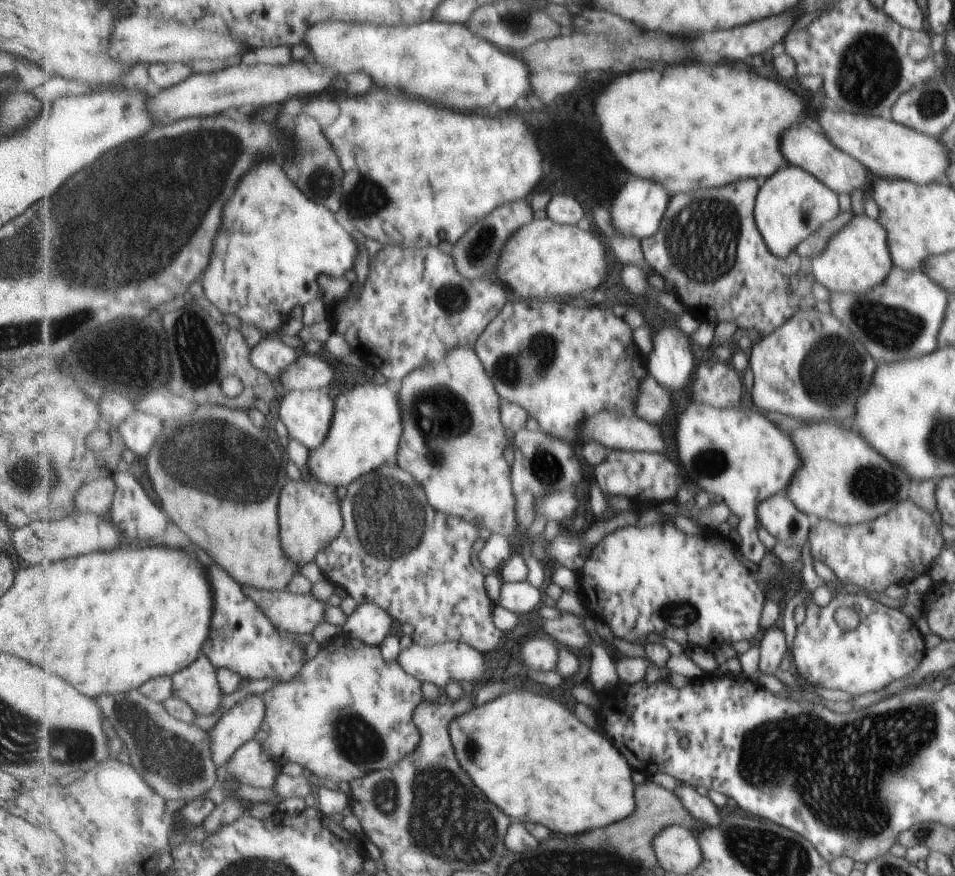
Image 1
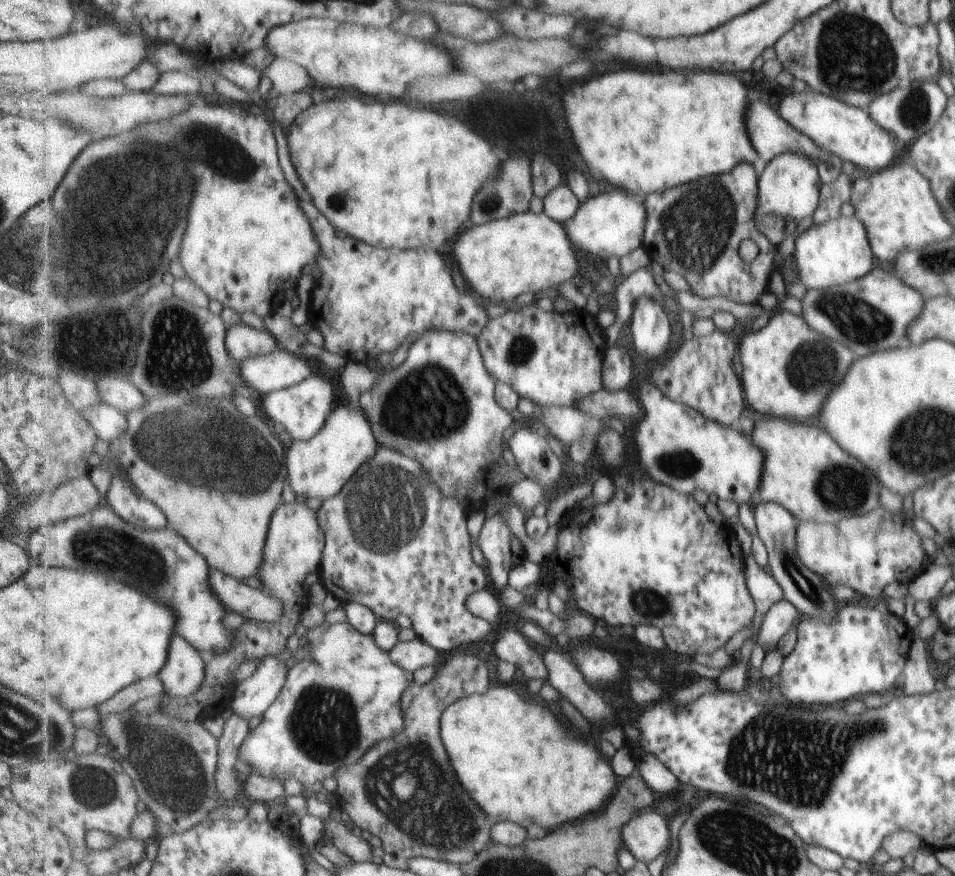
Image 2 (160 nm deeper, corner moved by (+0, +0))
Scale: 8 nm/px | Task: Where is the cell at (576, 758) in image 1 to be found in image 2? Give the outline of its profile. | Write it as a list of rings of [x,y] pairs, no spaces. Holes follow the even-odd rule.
[[[497,684],[497,686],[491,686],[489,692],[485,692],[485,694],[465,696],[463,700],[451,704],[441,720],[441,731],[445,749],[448,750],[449,756],[453,756],[453,768],[457,768],[457,778],[459,778],[461,786],[463,786],[467,792],[471,792],[473,800],[477,800],[479,808],[487,814],[487,818],[489,818],[493,824],[495,824],[495,822],[503,823],[509,820],[510,822],[519,824],[519,826],[525,826],[525,828],[531,826],[531,824],[539,824],[539,826],[545,826],[545,828],[555,828],[555,826],[561,826],[561,824],[565,824],[565,822],[573,822],[573,820],[579,820],[579,818],[583,818],[583,816],[587,816],[587,814],[597,812],[597,810],[607,802],[607,798],[611,796],[611,792],[615,790],[615,784],[617,784],[615,772],[613,772],[611,764],[597,752],[597,748],[595,748],[593,744],[583,742],[583,740],[575,740],[575,736],[569,734],[567,728],[557,722],[555,714],[553,714],[547,706],[537,704],[537,702],[529,702],[529,700],[523,698],[521,694],[513,692],[513,688],[509,688],[509,686]]]

